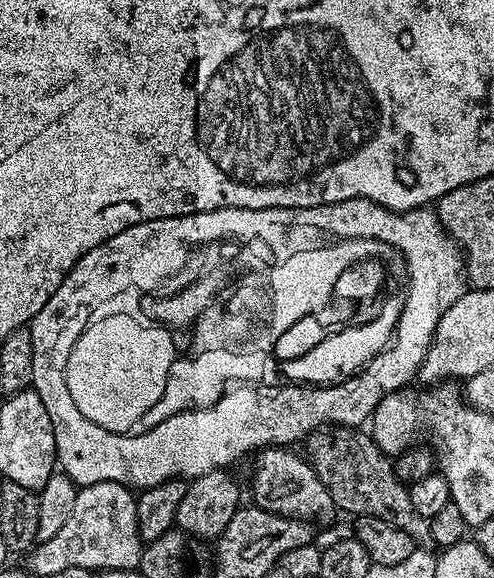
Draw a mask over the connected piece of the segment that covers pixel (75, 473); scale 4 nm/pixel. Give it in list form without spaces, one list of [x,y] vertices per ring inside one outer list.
[[[354,198],[338,202],[332,206],[318,206],[312,210],[297,210],[292,212],[289,208],[261,208],[260,210],[246,210],[235,208],[235,235],[262,235],[273,226],[283,226],[293,218],[294,222],[313,226],[317,230],[324,230],[336,239],[344,238],[372,238],[377,242],[386,244],[392,251],[403,253],[403,262],[407,265],[407,282],[405,278],[405,293],[403,294],[403,311],[399,313],[399,319],[395,324],[395,332],[391,336],[386,348],[373,360],[369,360],[359,373],[352,378],[346,378],[338,384],[287,384],[278,390],[275,386],[248,385],[246,388],[231,388],[227,393],[220,394],[215,399],[213,408],[201,410],[186,410],[177,416],[169,416],[169,420],[161,420],[148,430],[140,429],[138,432],[118,434],[106,431],[98,424],[93,424],[73,404],[69,396],[66,383],[66,360],[76,340],[81,336],[89,322],[96,317],[95,305],[99,298],[107,293],[115,294],[126,286],[134,284],[138,278],[143,278],[150,268],[151,254],[147,250],[163,250],[159,254],[159,270],[165,276],[171,276],[177,269],[171,266],[175,258],[183,258],[184,249],[191,242],[191,214],[173,216],[175,222],[164,222],[162,218],[149,220],[141,224],[133,224],[117,236],[97,244],[81,260],[77,260],[75,267],[61,280],[57,292],[45,300],[45,308],[37,312],[37,316],[29,323],[31,343],[33,344],[33,376],[30,389],[41,396],[45,409],[49,411],[49,421],[53,424],[53,440],[55,441],[55,461],[58,469],[70,476],[76,486],[88,486],[89,484],[101,484],[102,482],[116,482],[136,491],[147,490],[153,484],[161,484],[170,478],[182,478],[190,480],[201,476],[205,472],[221,470],[230,467],[230,462],[238,460],[242,454],[258,451],[260,448],[287,448],[298,440],[306,439],[307,435],[323,426],[348,426],[362,427],[370,419],[371,413],[393,392],[404,389],[410,378],[418,375],[427,350],[431,346],[431,340],[435,335],[437,324],[453,304],[468,289],[469,283],[465,277],[465,258],[454,238],[444,230],[439,223],[438,213],[431,208],[420,208],[403,213],[387,210],[383,206],[377,206],[367,198]]]

